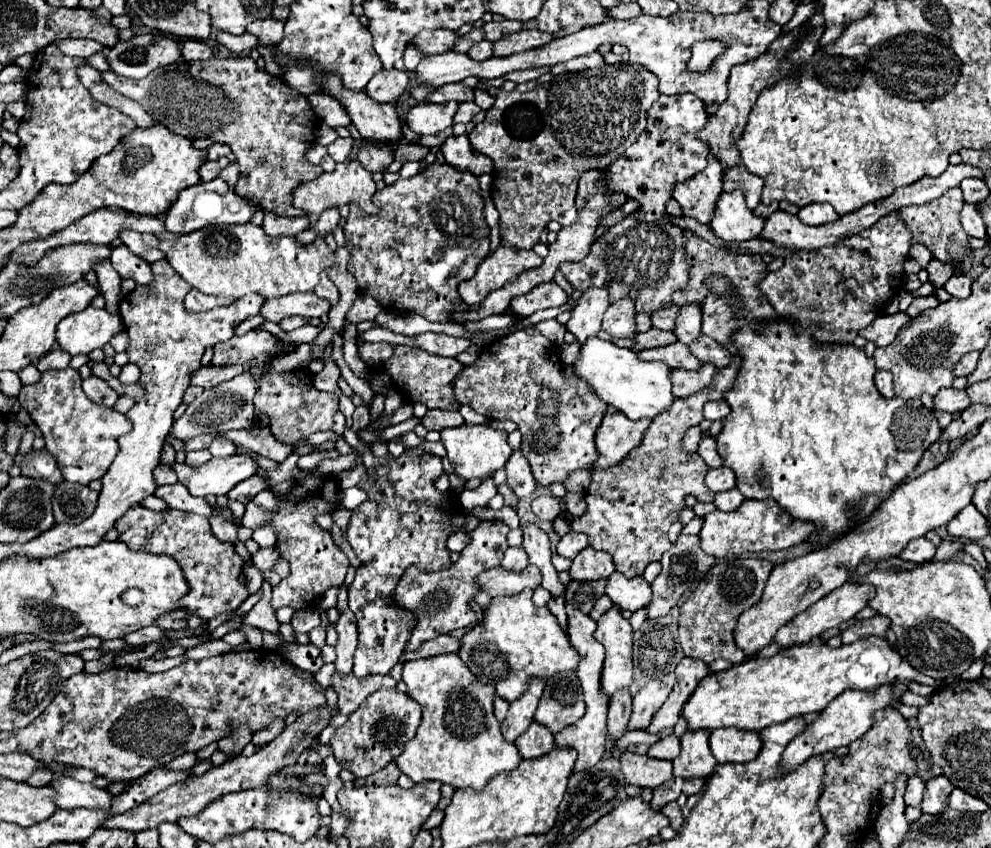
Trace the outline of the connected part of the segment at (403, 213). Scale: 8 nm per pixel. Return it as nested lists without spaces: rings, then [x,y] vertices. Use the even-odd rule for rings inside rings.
[[[435,160],[433,164],[429,164],[429,166],[427,166],[423,172],[419,172],[417,176],[413,176],[413,178],[409,178],[409,180],[399,178],[393,186],[385,186],[383,190],[377,190],[375,196],[373,196],[373,202],[377,202],[377,206],[381,208],[379,214],[367,214],[367,212],[363,212],[359,206],[351,204],[351,206],[349,206],[351,212],[349,212],[349,218],[347,218],[347,224],[345,224],[345,242],[347,242],[345,246],[347,246],[349,254],[351,254],[351,258],[349,258],[349,272],[355,276],[357,286],[359,286],[359,292],[375,298],[375,300],[377,300],[379,304],[383,304],[387,310],[421,314],[421,316],[425,316],[425,318],[431,320],[431,322],[447,322],[453,312],[467,310],[467,306],[463,304],[461,296],[457,294],[457,286],[459,286],[459,282],[469,280],[469,278],[475,274],[477,266],[483,262],[483,258],[485,258],[487,252],[489,252],[489,226],[487,226],[487,222],[485,222],[485,216],[483,216],[483,206],[485,206],[485,202],[483,202],[483,198],[479,196],[479,180],[477,180],[477,176],[467,174],[467,172],[457,172],[457,170],[453,170],[447,162],[441,164],[441,162]]]

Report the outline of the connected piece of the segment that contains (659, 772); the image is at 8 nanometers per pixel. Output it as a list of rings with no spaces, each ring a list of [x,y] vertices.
[[[625,752],[619,762],[621,762],[621,770],[627,784],[635,784],[641,788],[657,788],[659,784],[673,778],[671,774],[673,764],[669,760]]]

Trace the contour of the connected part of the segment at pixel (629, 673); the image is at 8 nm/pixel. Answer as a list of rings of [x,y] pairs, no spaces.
[[[613,606],[597,620],[595,638],[605,646],[605,664],[601,672],[601,690],[605,696],[629,688],[633,680],[633,630],[621,616],[619,606]]]

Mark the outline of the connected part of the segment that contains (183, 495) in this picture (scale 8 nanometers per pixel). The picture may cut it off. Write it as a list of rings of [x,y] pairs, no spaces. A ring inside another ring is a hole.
[[[183,484],[159,486],[157,492],[155,492],[155,496],[161,498],[161,500],[165,500],[167,506],[175,508],[175,510],[195,512],[195,514],[201,514],[201,516],[211,516],[215,512],[215,508],[211,508],[205,498],[191,496]]]

